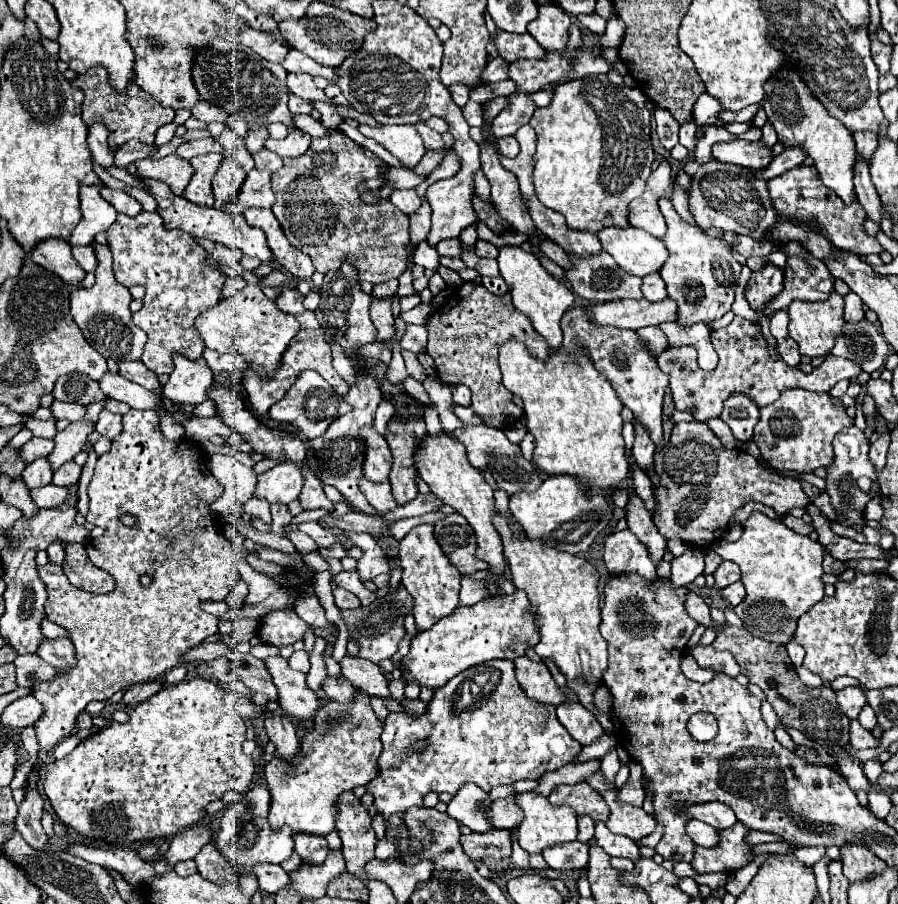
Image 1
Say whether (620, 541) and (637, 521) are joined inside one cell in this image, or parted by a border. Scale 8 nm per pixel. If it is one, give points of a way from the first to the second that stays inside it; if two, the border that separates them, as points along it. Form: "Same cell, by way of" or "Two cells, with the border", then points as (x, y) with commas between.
Two cells, with the border (628, 529), (635, 534), (639, 542), (647, 549), (648, 555), (656, 567)

